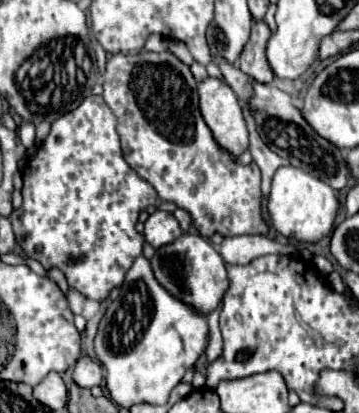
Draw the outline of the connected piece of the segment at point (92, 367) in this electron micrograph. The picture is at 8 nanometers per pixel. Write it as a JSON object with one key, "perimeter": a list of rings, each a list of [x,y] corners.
{"perimeter":[[[83,355],[83,357],[77,361],[77,365],[75,365],[73,381],[75,381],[77,385],[81,385],[81,387],[91,389],[91,387],[99,385],[101,379],[103,379],[103,367],[101,367],[101,363],[95,361],[95,359],[89,359],[87,355]]]}

